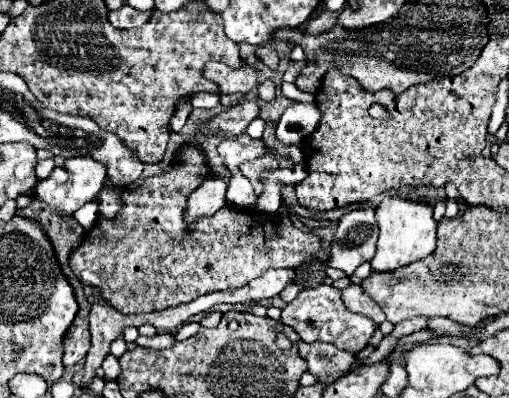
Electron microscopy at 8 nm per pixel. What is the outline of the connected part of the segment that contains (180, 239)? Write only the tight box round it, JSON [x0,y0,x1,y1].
[69,144,321,314]

